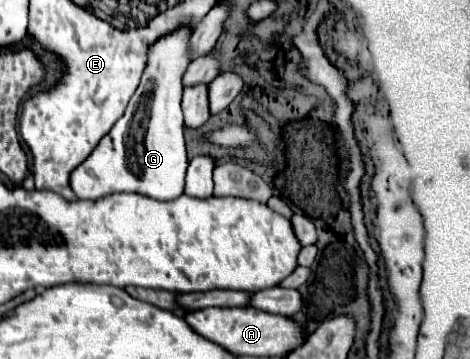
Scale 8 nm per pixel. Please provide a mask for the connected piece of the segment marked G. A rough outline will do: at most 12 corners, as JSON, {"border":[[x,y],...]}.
{"border":[[193,27],[149,45],[125,115],[73,171],[81,199],[185,191]]}

